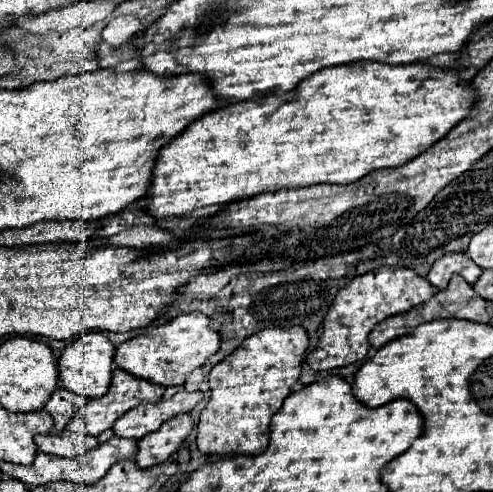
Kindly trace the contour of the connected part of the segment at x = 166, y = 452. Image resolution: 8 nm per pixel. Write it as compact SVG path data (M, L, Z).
M178 414L166 420L158 430L146 434L138 440L138 454L136 464L140 468L150 468L156 464L166 462L186 440L194 422L190 414Z

